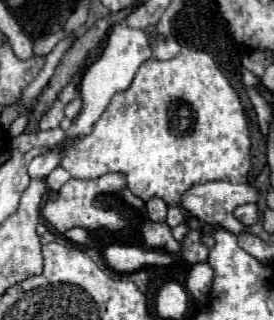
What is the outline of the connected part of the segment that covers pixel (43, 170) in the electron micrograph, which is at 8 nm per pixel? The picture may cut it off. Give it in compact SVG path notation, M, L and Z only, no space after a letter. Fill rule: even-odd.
M45 152L45 154L37 156L37 158L33 158L27 172L29 172L31 178L43 178L51 170L55 170L57 166L59 166L59 152Z

